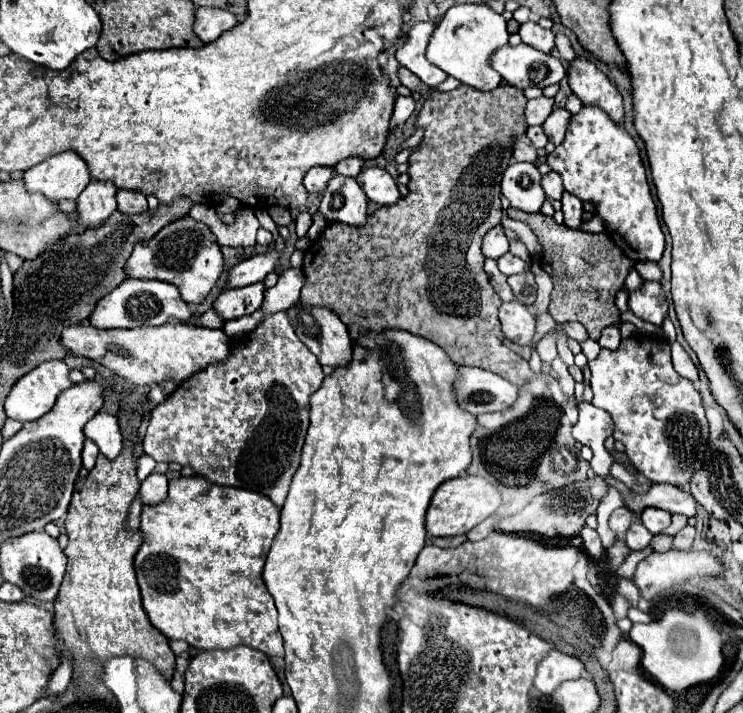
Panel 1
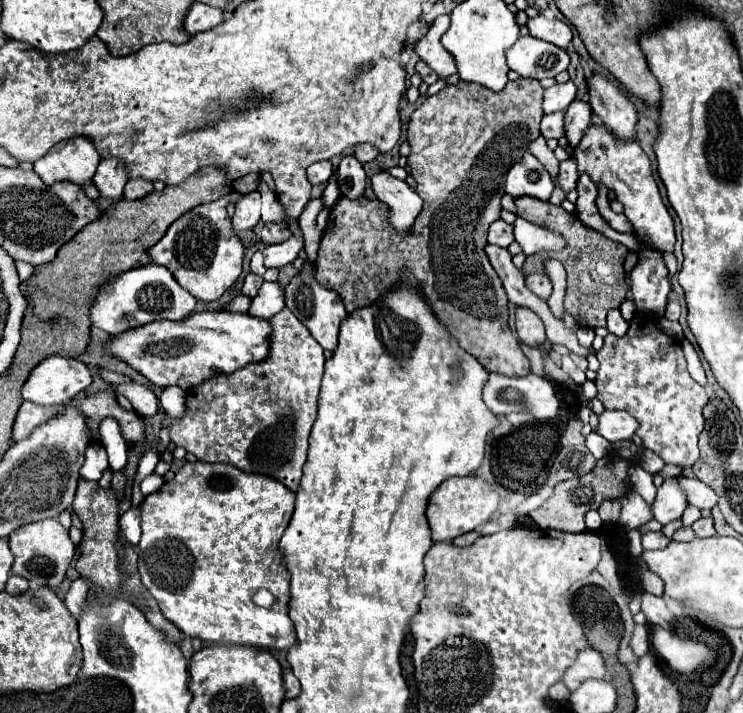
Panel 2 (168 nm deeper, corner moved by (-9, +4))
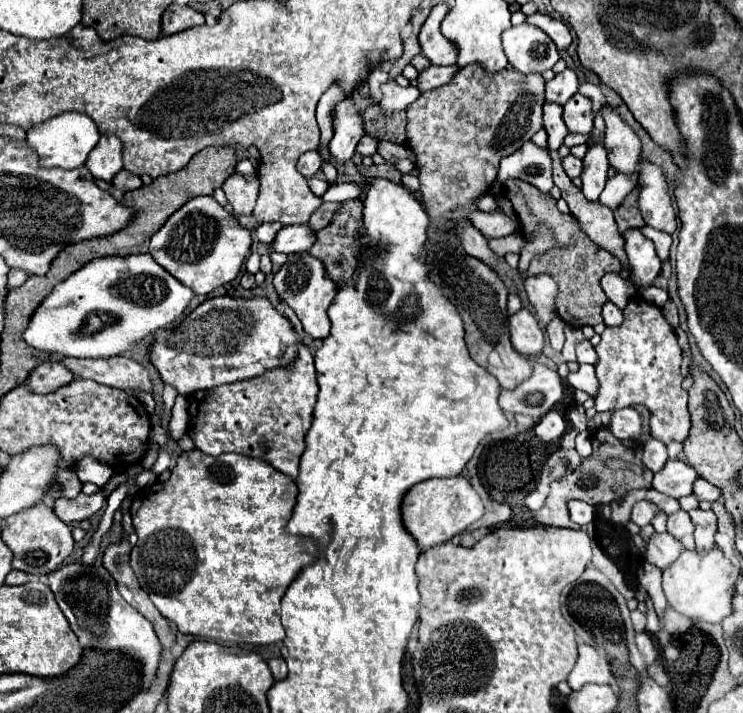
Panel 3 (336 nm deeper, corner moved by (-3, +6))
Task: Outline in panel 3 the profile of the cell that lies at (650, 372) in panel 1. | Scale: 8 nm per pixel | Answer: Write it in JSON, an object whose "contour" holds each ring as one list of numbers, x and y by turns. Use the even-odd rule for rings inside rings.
{"contour":[[631,300,625,310,621,326,607,326,601,342,595,346,599,354,597,378,599,394,595,396,595,410,621,410,627,406,647,406,651,412,651,434,669,444,671,440,683,442,689,434,687,392,681,388,681,348,677,334,663,318,661,308,647,300]]}

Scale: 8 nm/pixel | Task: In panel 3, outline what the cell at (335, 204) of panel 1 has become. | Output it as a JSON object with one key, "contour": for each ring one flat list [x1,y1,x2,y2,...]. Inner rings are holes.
{"contour":[[345,98,333,108,333,138,329,142,329,152,339,160,347,162,355,154,357,142,365,136,363,118,351,98]]}

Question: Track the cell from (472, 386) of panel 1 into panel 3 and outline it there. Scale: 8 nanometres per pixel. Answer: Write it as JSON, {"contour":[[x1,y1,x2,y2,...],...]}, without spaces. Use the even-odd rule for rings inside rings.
{"contour":[[545,364,533,366,533,376,515,390,501,390,499,404,505,412,529,414,541,418,563,396,563,382,555,370]]}

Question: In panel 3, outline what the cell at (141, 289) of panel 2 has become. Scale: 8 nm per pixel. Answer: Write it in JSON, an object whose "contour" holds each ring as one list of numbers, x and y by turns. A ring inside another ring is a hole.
{"contour":[[151,254,95,258,65,278,65,282,59,282,43,298,23,332,23,340,51,354,113,358,177,320,191,298,193,290,179,284]]}

